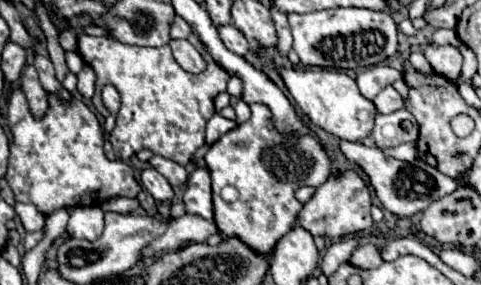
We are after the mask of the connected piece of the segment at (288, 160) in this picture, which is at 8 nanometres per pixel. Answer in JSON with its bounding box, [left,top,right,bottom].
[206,103,334,255]

